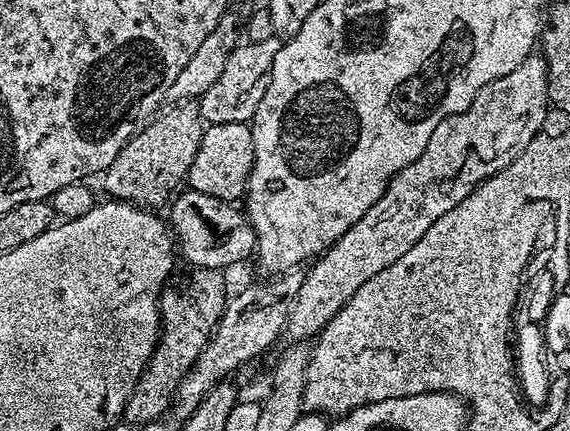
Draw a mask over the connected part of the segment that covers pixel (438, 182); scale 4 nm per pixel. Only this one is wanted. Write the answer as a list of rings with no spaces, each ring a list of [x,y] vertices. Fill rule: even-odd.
[[[534,52],[527,56],[527,60],[523,60],[523,64],[519,64],[519,68],[507,72],[507,76],[491,80],[491,84],[484,86],[463,112],[447,116],[447,120],[443,120],[443,124],[431,132],[431,140],[427,140],[427,148],[423,148],[421,155],[407,164],[407,168],[400,170],[391,184],[387,184],[383,196],[379,196],[379,200],[375,200],[375,204],[371,204],[371,208],[367,208],[367,212],[363,212],[363,216],[359,216],[359,220],[355,220],[355,224],[351,224],[351,228],[339,236],[339,240],[304,271],[301,287],[293,297],[289,318],[285,321],[284,337],[290,338],[288,341],[293,344],[316,339],[324,326],[345,307],[347,300],[351,300],[351,296],[355,296],[355,292],[359,292],[359,288],[371,280],[371,276],[379,276],[383,268],[391,268],[391,264],[395,264],[403,252],[410,250],[423,232],[435,224],[435,220],[447,216],[451,208],[471,196],[480,182],[495,176],[507,168],[511,160],[518,158],[525,146],[542,133],[544,126],[541,125],[548,114],[551,114],[551,107],[547,96],[547,64],[540,53]]]

